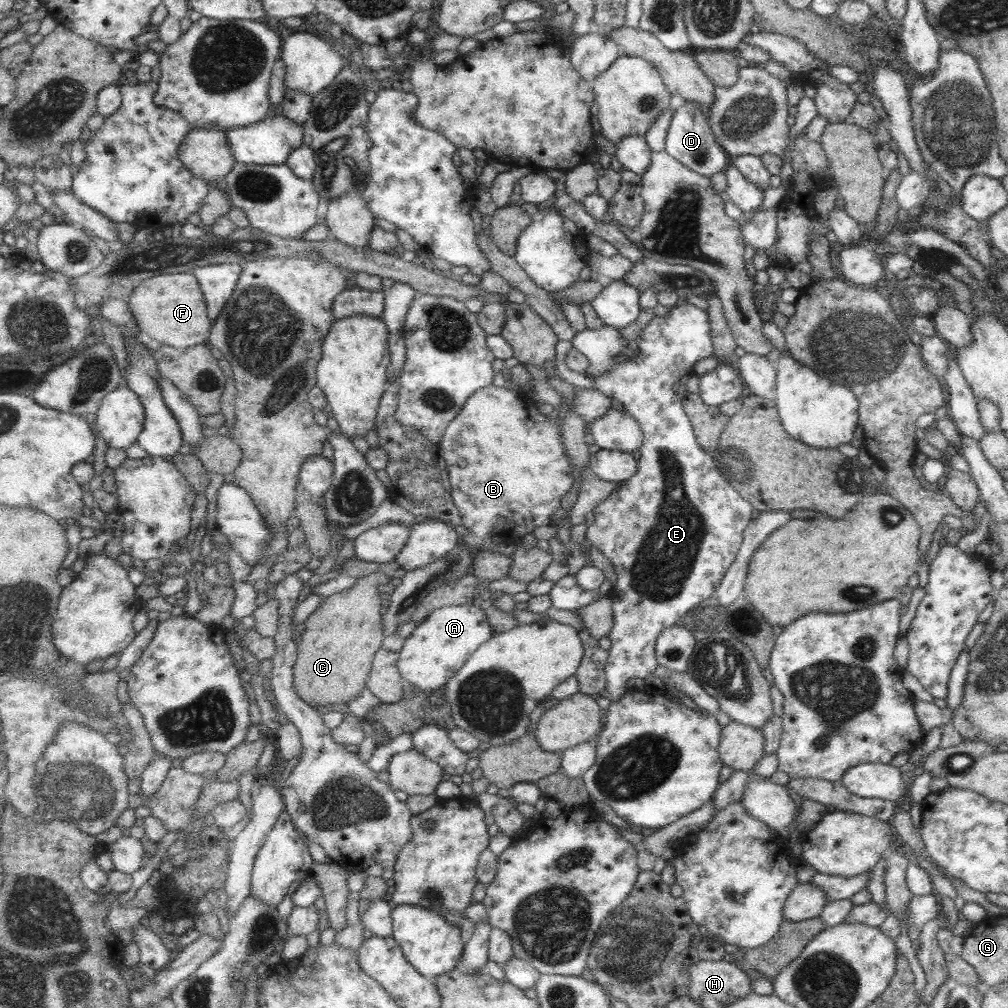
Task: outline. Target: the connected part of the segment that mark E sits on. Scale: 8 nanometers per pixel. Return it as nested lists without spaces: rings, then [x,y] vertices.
[[[676,304],[670,309],[667,315],[657,315],[650,320],[650,322],[642,330],[642,333],[635,342],[632,344],[634,348],[638,348],[639,353],[633,357],[629,357],[624,363],[615,363],[611,369],[607,369],[605,373],[593,377],[595,385],[594,388],[603,392],[611,399],[615,399],[626,409],[626,412],[641,426],[644,433],[644,443],[639,450],[642,459],[639,459],[639,468],[636,475],[632,479],[624,481],[621,486],[617,486],[617,490],[613,494],[609,494],[609,498],[605,502],[601,502],[599,506],[595,507],[593,514],[595,517],[594,522],[587,528],[586,537],[590,540],[595,547],[601,552],[604,552],[606,557],[612,560],[616,567],[617,582],[615,592],[616,598],[613,598],[613,612],[615,617],[615,626],[611,630],[609,639],[611,646],[609,648],[609,662],[607,662],[607,695],[609,700],[617,702],[627,692],[627,680],[631,678],[647,678],[657,670],[658,664],[656,646],[661,633],[673,624],[677,624],[685,614],[693,610],[701,601],[714,596],[715,590],[720,586],[720,580],[723,578],[725,571],[733,563],[733,558],[737,556],[741,544],[741,534],[751,518],[753,508],[749,506],[749,502],[744,499],[733,488],[733,485],[728,483],[727,478],[721,476],[721,472],[716,468],[715,462],[712,460],[711,453],[704,452],[701,449],[699,441],[697,440],[696,430],[693,427],[692,421],[689,419],[689,414],[686,412],[684,400],[687,398],[687,382],[694,374],[693,368],[701,358],[711,356],[715,350],[711,350],[712,338],[709,338],[709,327],[707,324],[707,316],[705,312],[694,306],[693,304]]]

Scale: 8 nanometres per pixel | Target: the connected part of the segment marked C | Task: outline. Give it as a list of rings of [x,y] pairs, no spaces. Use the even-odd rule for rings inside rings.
[[[377,572],[356,579],[357,582],[348,589],[340,590],[324,599],[304,622],[306,628],[298,642],[299,654],[294,667],[295,688],[297,694],[315,708],[319,705],[353,702],[361,695],[363,688],[368,686],[376,654],[385,640],[384,614],[381,614],[381,608],[394,578],[384,572]]]

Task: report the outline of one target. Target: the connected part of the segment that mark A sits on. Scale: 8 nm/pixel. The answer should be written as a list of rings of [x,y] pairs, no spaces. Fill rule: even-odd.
[[[475,603],[437,609],[404,641],[398,669],[407,683],[413,683],[423,690],[441,688],[464,668],[473,653],[492,636],[493,628],[488,615]]]

